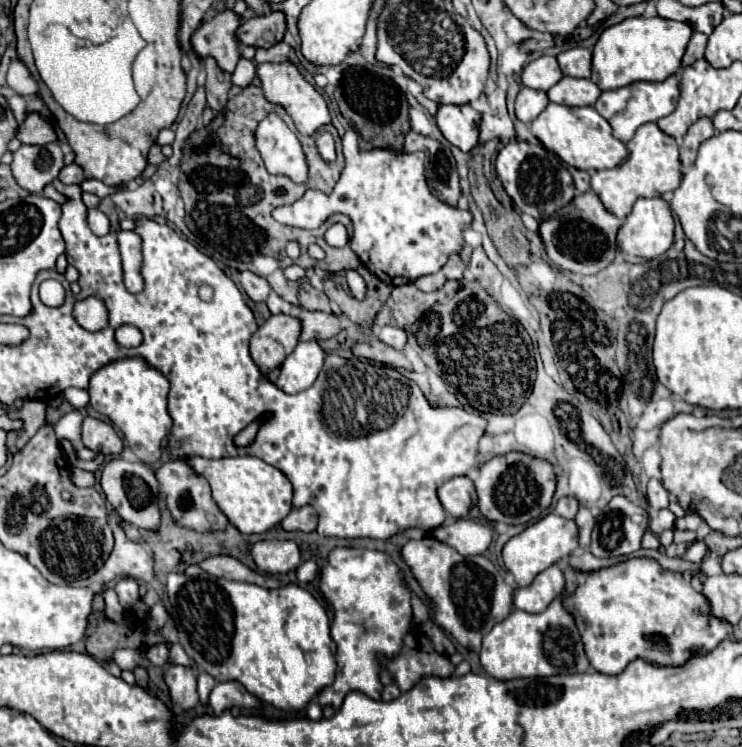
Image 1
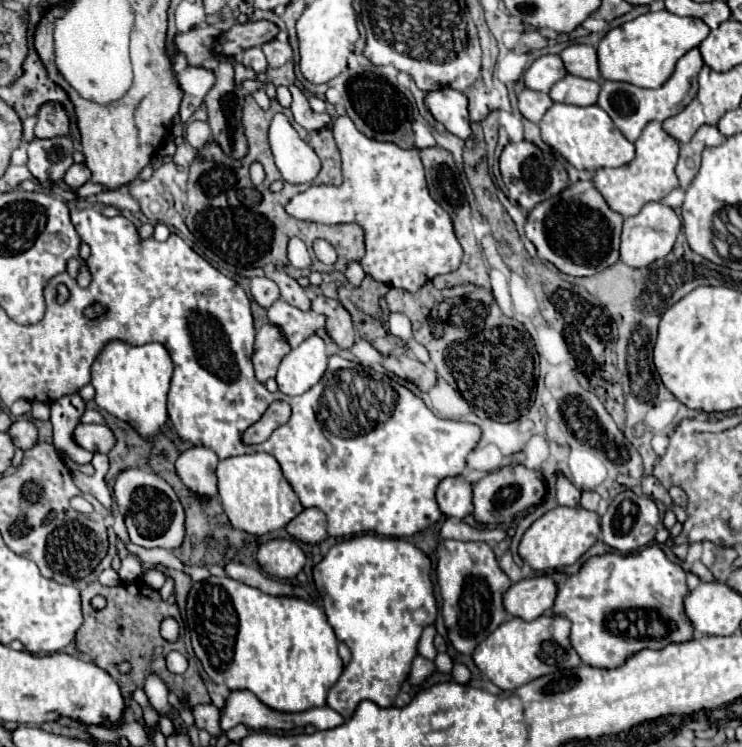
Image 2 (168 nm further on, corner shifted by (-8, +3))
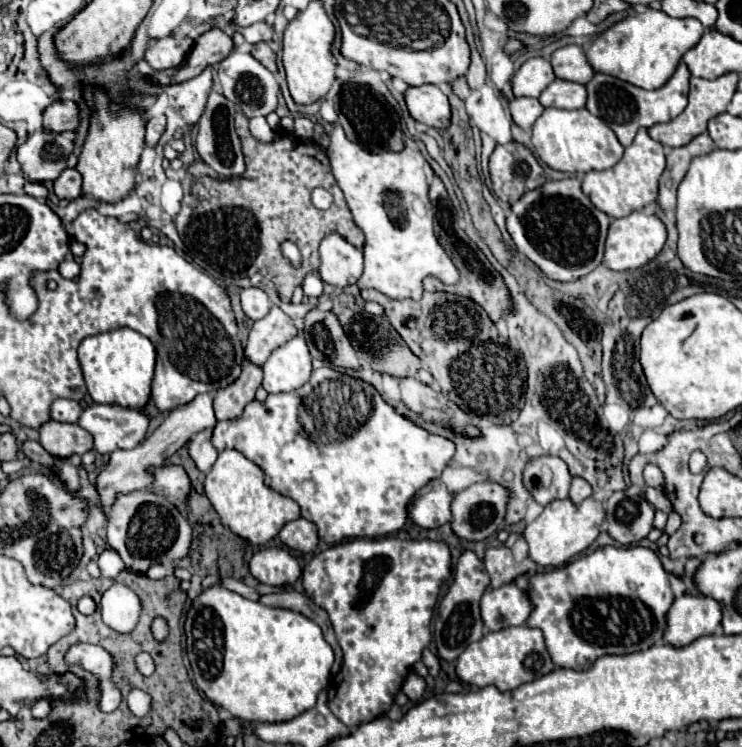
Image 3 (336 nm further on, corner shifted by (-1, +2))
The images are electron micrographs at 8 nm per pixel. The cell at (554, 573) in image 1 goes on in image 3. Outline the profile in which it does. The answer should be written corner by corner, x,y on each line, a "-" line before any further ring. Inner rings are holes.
525,575
498,589
486,589
480,601
480,609
488,631
500,631
504,627
526,623
526,619
534,609
528,593
522,591
526,589
528,589
528,579

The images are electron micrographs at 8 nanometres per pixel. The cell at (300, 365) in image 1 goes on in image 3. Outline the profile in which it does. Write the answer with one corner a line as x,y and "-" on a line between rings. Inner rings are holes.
296,335
286,345
278,347
262,365
262,369
262,387
268,393
300,389
312,373
312,357
306,339
302,335

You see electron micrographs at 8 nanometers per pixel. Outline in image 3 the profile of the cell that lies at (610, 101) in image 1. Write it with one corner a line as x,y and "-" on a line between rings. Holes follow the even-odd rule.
684,63
678,65
676,73
666,81
666,85
662,85
660,89
654,89
654,91
646,91
646,89
634,87
626,81
620,81
616,77
596,73
592,77
592,81
586,83
586,89
588,89
586,109
590,113
594,113
596,117
600,117
602,121
606,121
610,125
610,129
616,133
618,141
624,147
628,147
640,127
648,129
656,123
666,123
682,113
682,109
686,107
686,101
688,101
688,81
690,81
690,71

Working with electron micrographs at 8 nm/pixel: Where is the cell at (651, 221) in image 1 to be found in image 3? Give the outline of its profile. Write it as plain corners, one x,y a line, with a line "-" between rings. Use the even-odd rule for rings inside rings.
634,211
628,217
612,219
606,239
606,253
604,253
604,265
614,271
628,271
638,269
652,261
664,247
668,237
666,225
656,215
646,215
644,211

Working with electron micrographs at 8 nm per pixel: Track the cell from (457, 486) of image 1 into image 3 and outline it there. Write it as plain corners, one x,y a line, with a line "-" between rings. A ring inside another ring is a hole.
434,479
414,495
408,507
408,515
416,525
424,529
436,529
452,519
452,499
454,495
446,489
446,485

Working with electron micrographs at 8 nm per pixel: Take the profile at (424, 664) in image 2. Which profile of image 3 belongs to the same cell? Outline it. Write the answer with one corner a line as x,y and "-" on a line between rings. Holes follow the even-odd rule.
412,671
412,673
406,677
406,681
404,681
404,685
402,685
402,691
408,695
410,701
420,701
420,699
424,697
424,691
426,691
426,681

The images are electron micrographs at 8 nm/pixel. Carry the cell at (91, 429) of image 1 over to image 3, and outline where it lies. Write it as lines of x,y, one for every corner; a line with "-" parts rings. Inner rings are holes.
46,421
40,425
40,443
42,447
56,457
70,457
74,453
84,455
94,449
92,435
82,429
78,423
58,423

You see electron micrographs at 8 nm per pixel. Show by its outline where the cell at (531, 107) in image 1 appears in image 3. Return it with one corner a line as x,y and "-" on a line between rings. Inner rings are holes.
516,97
514,101
510,101
510,113
512,113
514,123
526,131
532,129
534,121
542,115
542,111
544,107
534,97

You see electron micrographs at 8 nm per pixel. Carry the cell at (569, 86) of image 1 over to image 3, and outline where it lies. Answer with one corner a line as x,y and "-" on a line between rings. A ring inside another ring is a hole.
556,79
538,97
544,107
582,109
586,105
586,87
580,83

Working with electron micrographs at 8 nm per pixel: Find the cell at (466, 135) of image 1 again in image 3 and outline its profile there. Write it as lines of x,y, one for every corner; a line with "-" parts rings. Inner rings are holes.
436,85
408,87
404,99
410,115
416,121
436,127
440,131
450,127
450,103
448,97

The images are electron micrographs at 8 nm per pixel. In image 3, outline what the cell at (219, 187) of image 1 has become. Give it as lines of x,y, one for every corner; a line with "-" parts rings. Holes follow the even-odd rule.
242,111
236,113
236,125
244,125
244,153
246,153
246,159
252,159
252,177
248,177
248,179
244,177
244,191
214,191
214,189
210,189
210,181
206,181
206,183
192,181
192,185
184,193
182,209
176,215
174,223
176,223
180,239
186,245
186,251
194,259
206,261
222,277
254,275
254,271
260,271
260,275
268,277
274,283
274,287
278,289
282,299
290,301
292,291
298,285
302,285
304,277
308,273
318,273
318,261
320,261
318,245
320,245
322,237
326,237
326,233
338,233
338,235
346,237
346,241
350,241
358,249
364,247
364,237
362,237
362,231
358,229
358,225
354,225
354,219
350,217
350,211
344,203
344,195
330,171
328,155
318,143
298,141
298,137
294,137
292,133
286,133
286,131
278,133
270,143
262,143
250,135
248,119
242,117
-
316,187
324,187
326,191
332,193
334,201
332,201
330,209
322,211
312,205
312,191
-
284,239
290,239
300,247
302,257
304,257
304,263
300,269
294,269
282,257
280,243

